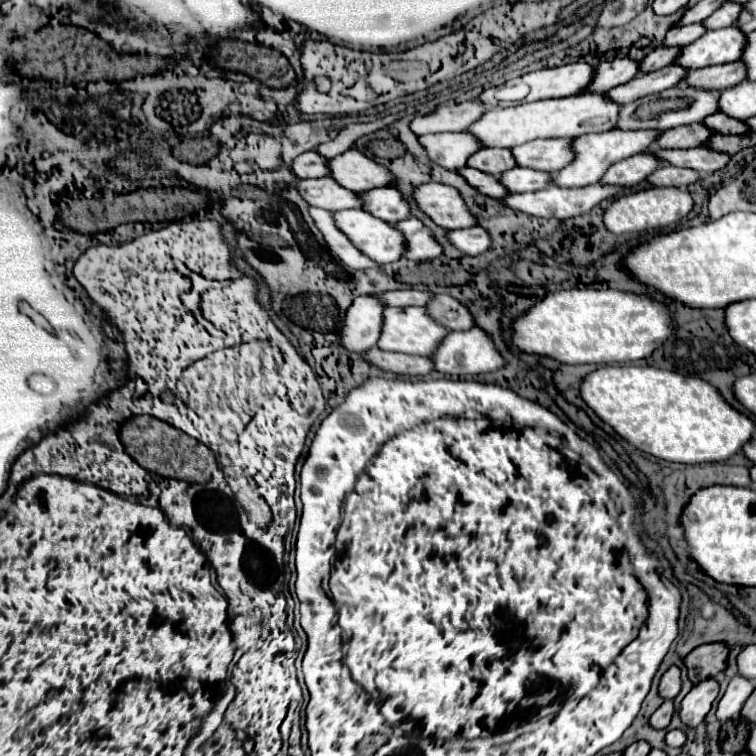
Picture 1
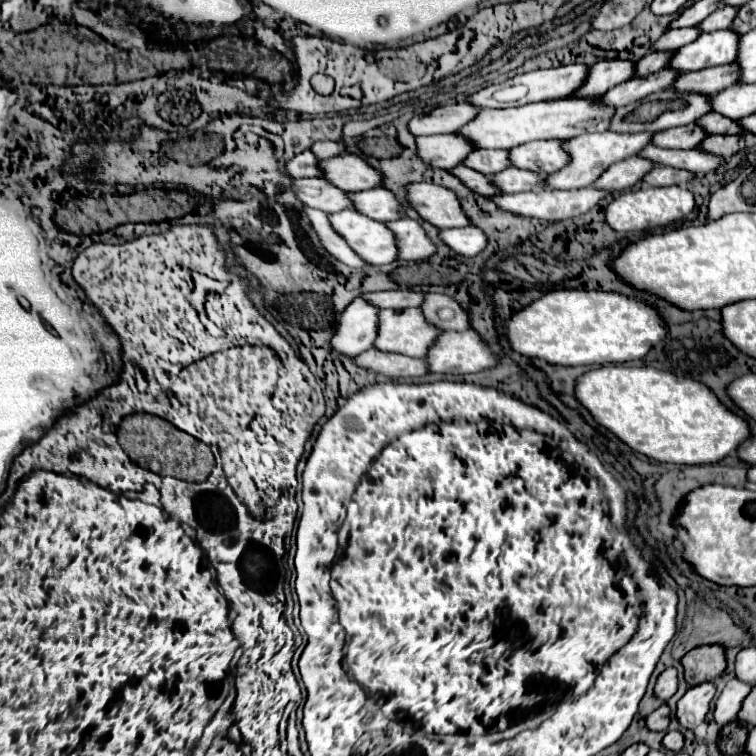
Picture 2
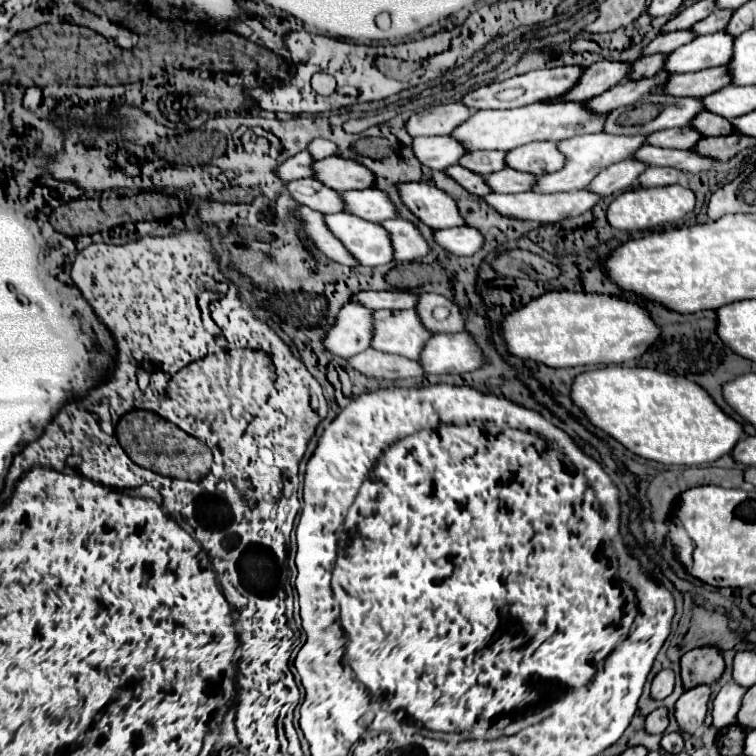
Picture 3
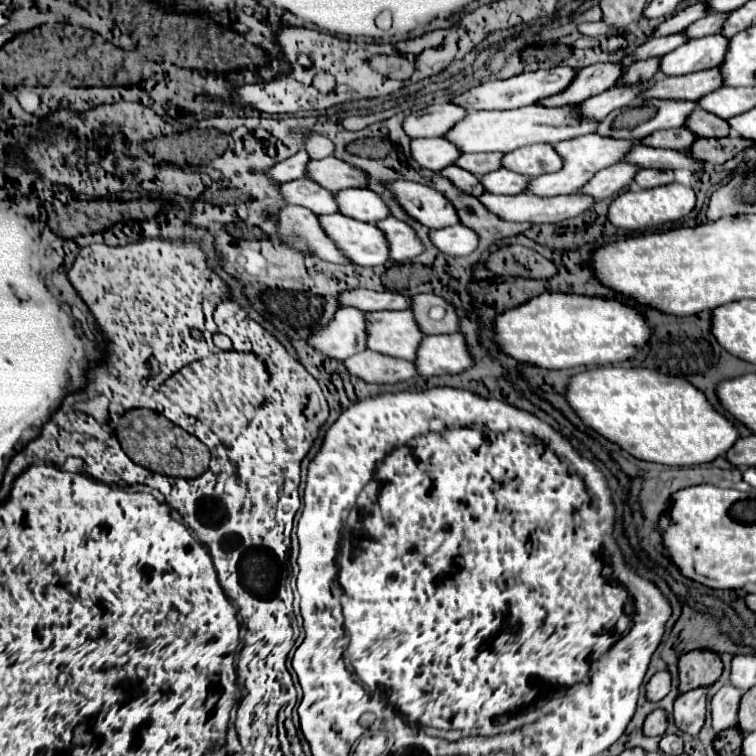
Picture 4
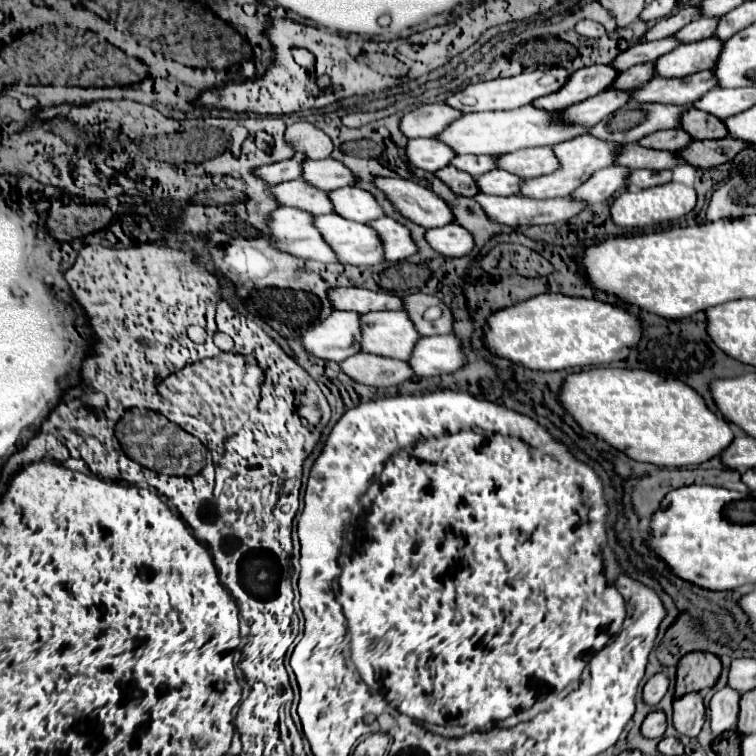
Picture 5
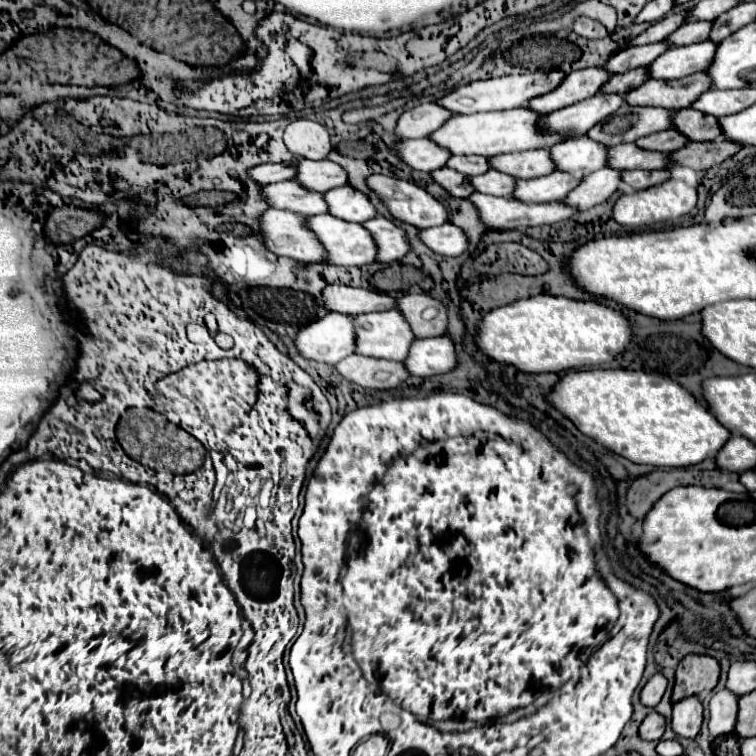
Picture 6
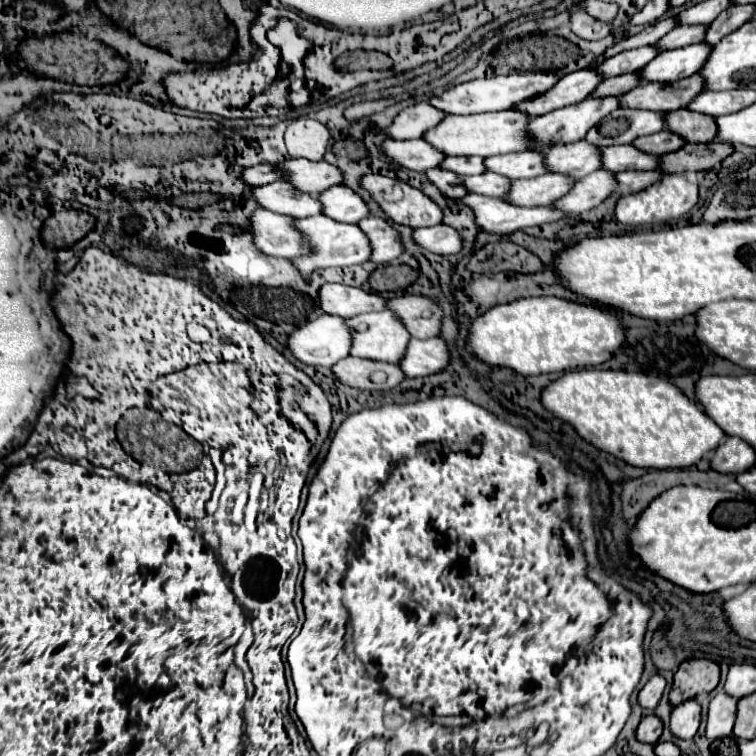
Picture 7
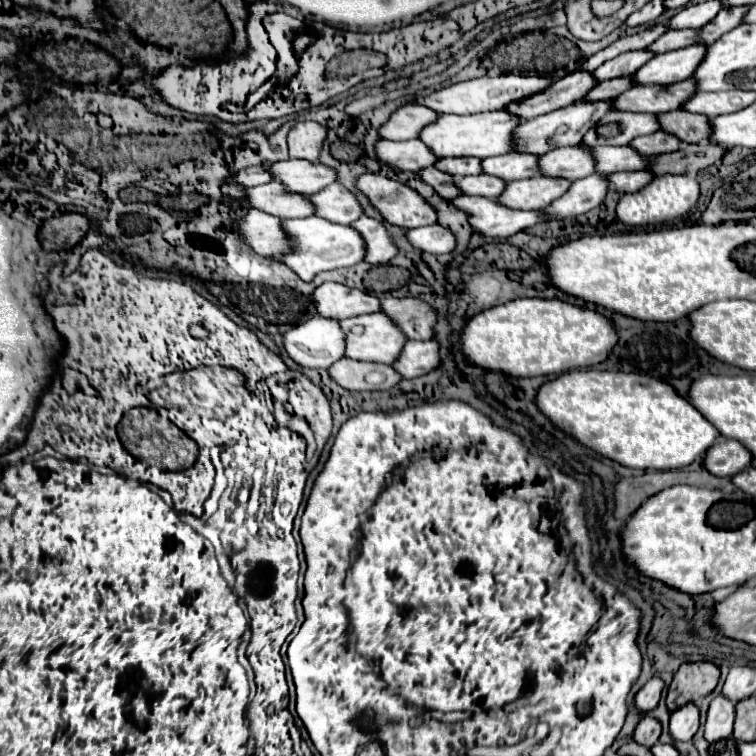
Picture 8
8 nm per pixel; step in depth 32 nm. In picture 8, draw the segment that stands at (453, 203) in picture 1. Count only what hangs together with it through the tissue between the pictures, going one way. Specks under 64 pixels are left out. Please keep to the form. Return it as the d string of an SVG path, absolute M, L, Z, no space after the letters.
M362 174L356 186L370 198L370 202L390 224L404 228L436 224L436 208L432 208L428 200L400 180L380 174Z

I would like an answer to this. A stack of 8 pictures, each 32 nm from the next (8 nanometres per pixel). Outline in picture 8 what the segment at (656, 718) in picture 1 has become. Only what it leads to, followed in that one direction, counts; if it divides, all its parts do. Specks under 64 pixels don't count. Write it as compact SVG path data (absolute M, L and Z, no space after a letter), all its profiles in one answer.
M642 716L642 720L634 730L634 740L644 746L654 746L660 738L660 732L662 732L662 724L654 716Z

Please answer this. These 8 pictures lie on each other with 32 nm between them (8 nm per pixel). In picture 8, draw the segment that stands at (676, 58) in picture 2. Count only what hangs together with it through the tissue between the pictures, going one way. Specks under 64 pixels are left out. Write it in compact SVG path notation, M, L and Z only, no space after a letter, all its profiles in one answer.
M694 44L682 50L658 54L640 70L634 72L634 80L636 84L662 84L662 86L686 80L692 76L692 72L696 72L696 64L704 60L704 52L706 52L704 44Z

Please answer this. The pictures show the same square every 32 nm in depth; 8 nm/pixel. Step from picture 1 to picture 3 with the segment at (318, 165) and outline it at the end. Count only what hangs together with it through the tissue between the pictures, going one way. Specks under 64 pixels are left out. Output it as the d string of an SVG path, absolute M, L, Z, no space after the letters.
M302 150L302 152L298 152L296 156L292 156L290 160L286 160L286 162L278 168L278 172L282 174L284 180L308 178L308 176L314 176L312 164L314 164L314 158L310 156L310 152L308 152L308 150Z

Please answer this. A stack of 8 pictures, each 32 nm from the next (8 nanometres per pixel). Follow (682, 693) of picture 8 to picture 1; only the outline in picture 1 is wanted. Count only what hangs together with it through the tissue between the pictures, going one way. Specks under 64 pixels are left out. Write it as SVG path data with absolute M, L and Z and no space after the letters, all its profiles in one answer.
M710 642L694 648L686 656L686 666L688 666L688 676L694 684L700 680L716 676L720 670L726 668L730 648L724 642Z

